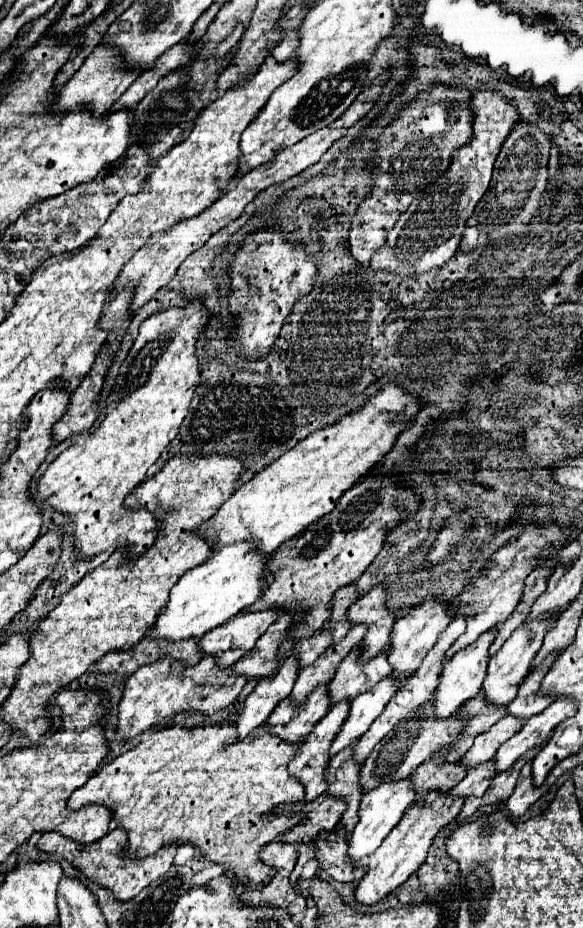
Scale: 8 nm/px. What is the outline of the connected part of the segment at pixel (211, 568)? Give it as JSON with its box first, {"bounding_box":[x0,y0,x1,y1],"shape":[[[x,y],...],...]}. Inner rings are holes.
{"bounding_box":[147,541,265,641],"shape":[[[243,541],[241,545],[215,549],[213,555],[203,565],[187,571],[185,577],[181,577],[173,585],[169,599],[159,611],[155,625],[147,631],[147,637],[157,641],[199,639],[211,629],[229,623],[241,609],[255,603],[257,597],[261,595],[263,569],[265,557],[255,553],[253,543]]]}

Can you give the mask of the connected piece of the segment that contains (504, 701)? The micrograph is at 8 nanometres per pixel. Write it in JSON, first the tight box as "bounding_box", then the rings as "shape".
{"bounding_box":[483,619,555,707],"shape":[[[555,619],[553,621],[533,621],[533,625],[521,625],[513,637],[509,637],[509,641],[505,641],[505,645],[489,659],[489,665],[487,665],[487,675],[485,675],[485,681],[483,681],[483,693],[485,693],[485,701],[489,705],[495,705],[495,707],[505,707],[509,705],[509,701],[515,697],[517,693],[517,687],[521,685],[521,681],[527,677],[527,673],[531,671],[531,661],[535,657],[535,653],[539,651],[541,643],[543,643],[543,637],[545,633],[553,627]]]}

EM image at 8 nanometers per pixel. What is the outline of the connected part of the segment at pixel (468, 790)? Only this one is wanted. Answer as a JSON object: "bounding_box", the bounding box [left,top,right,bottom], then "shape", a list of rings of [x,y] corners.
{"bounding_box":[449,761,495,797],"shape":[[[491,761],[485,765],[473,767],[467,771],[463,781],[459,781],[453,789],[449,789],[449,795],[451,797],[483,797],[493,775],[495,775],[495,771],[493,771]]]}

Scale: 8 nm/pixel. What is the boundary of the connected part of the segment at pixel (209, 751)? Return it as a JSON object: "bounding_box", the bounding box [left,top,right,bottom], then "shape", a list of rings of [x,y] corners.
{"bounding_box":[67,715,305,889],"shape":[[[177,715],[175,721],[161,731],[149,735],[135,749],[111,759],[101,771],[97,771],[81,789],[75,789],[67,801],[71,811],[85,805],[103,805],[113,813],[117,827],[127,833],[125,855],[131,859],[145,859],[155,855],[165,845],[191,843],[205,859],[225,867],[225,873],[233,877],[239,887],[261,889],[271,881],[273,869],[259,861],[257,853],[261,845],[277,839],[281,833],[291,829],[301,821],[301,817],[275,817],[273,807],[285,803],[297,803],[305,797],[301,785],[293,781],[287,773],[289,757],[297,751],[299,743],[287,743],[263,731],[263,727],[253,729],[245,739],[237,739],[231,721],[221,721],[219,725],[201,723],[197,727],[187,727],[183,717]]]}

